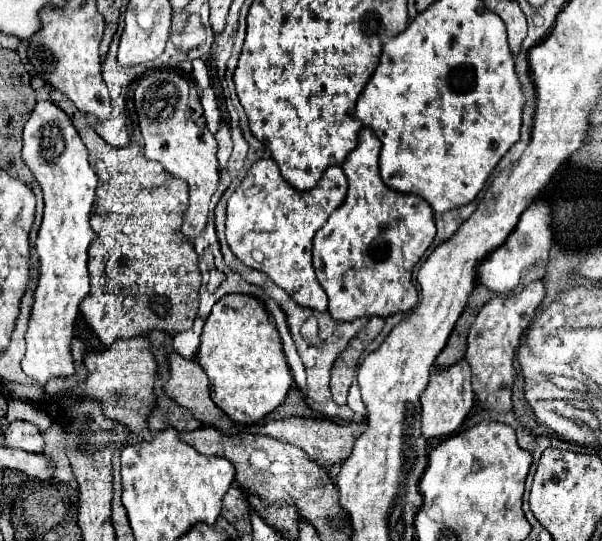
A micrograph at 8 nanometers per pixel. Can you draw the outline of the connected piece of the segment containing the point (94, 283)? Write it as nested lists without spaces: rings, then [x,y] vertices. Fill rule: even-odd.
[[[54,90],[54,102],[70,116],[82,142],[90,152],[90,166],[98,176],[96,200],[90,218],[90,226],[96,232],[96,240],[88,250],[88,272],[90,292],[80,304],[80,312],[86,322],[98,334],[98,338],[110,346],[114,340],[140,336],[150,330],[164,330],[166,334],[178,334],[190,330],[198,314],[198,290],[200,290],[200,268],[198,256],[192,242],[182,234],[182,214],[188,208],[188,186],[180,178],[170,176],[162,164],[144,158],[142,136],[134,134],[126,148],[114,148],[106,144],[94,128],[86,122],[86,114],[74,108],[74,104]]]

